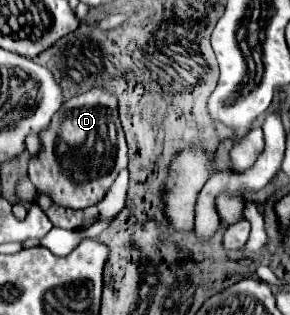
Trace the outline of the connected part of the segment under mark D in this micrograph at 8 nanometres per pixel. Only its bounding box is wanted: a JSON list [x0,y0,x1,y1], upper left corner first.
[29,90,127,208]

